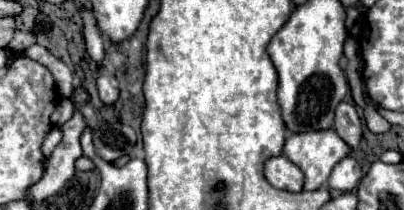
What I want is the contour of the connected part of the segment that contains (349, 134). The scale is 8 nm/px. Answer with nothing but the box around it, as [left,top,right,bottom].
[334,101,362,149]

